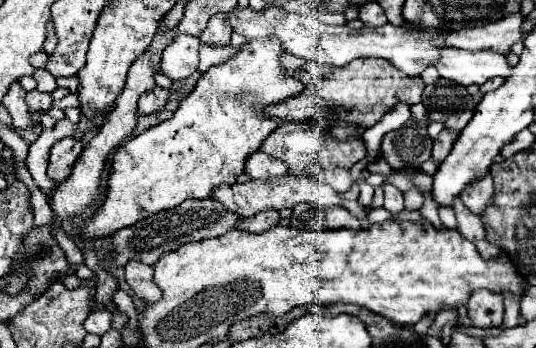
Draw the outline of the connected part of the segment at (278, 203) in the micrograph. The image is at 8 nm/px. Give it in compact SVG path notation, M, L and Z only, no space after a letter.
M283 175L283 177L275 177L275 179L265 179L265 181L249 181L249 183L233 183L225 187L217 187L213 191L213 199L223 203L225 209L241 215L241 217L251 217L259 211L267 211L267 209L283 209L289 207L293 209L297 203L315 203L321 207L329 207L329 205L337 205L343 199L337 195L337 191L333 191L329 185L321 185L311 177L295 177L295 175Z

